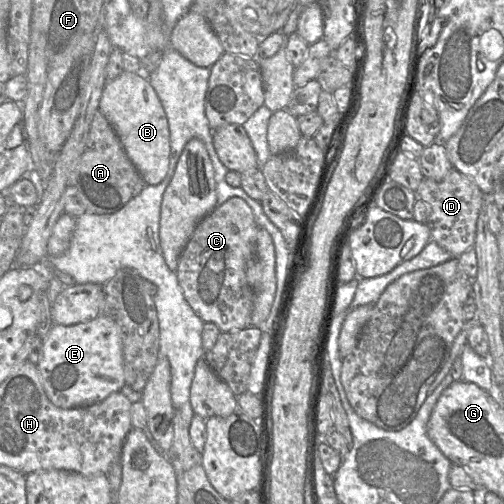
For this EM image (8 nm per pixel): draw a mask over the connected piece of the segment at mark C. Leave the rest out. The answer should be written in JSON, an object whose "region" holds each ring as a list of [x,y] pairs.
{"region":[[[231,197],[196,225],[180,256],[176,274],[186,301],[203,322],[216,324],[221,332],[251,326],[255,291],[248,282],[247,269],[255,257],[258,229],[248,203]]]}

